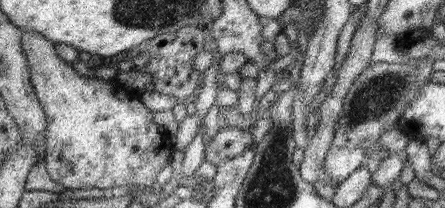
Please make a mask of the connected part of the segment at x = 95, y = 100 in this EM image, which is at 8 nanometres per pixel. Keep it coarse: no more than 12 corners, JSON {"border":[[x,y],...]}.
{"border":[[22,32],[63,188],[152,190],[173,148],[141,92]]}

